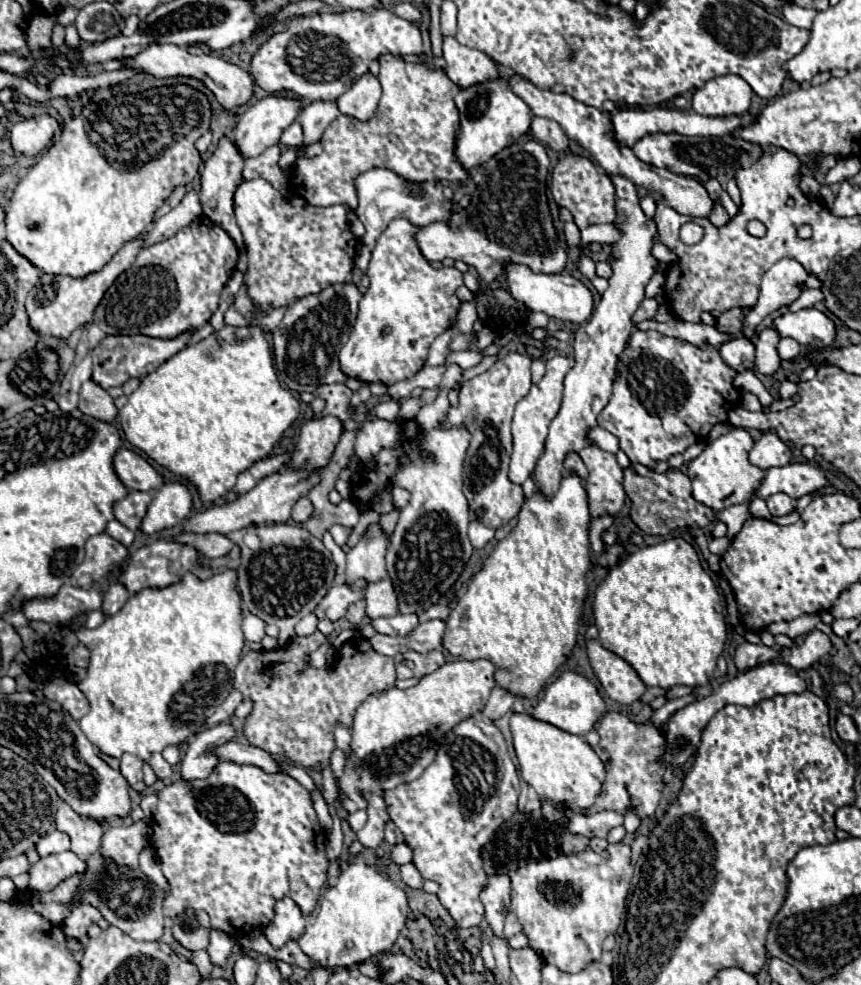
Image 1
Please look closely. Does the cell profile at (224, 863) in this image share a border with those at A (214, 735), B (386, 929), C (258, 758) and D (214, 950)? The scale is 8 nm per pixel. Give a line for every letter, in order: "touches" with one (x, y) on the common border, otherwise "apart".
A: touches (199, 778)
B: touches (318, 901)
C: touches (250, 764)
D: touches (224, 932)

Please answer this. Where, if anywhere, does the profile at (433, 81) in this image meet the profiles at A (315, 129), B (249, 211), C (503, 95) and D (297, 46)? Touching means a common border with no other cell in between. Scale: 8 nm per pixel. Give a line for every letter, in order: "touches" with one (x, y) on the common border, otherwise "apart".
A: touches (327, 126)
B: touches (320, 206)
C: touches (456, 133)
D: touches (388, 52)

